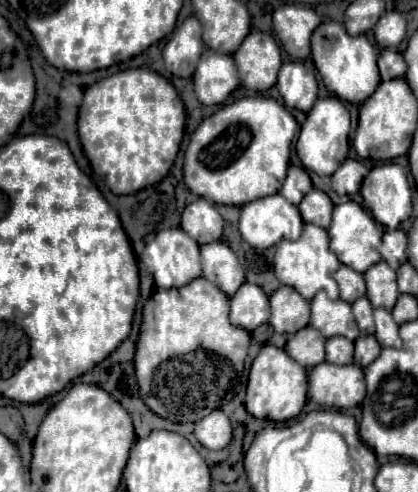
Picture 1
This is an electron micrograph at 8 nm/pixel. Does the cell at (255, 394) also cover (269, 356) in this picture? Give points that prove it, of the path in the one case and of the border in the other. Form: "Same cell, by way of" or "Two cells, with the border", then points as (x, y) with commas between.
Same cell, by way of (254, 382)

